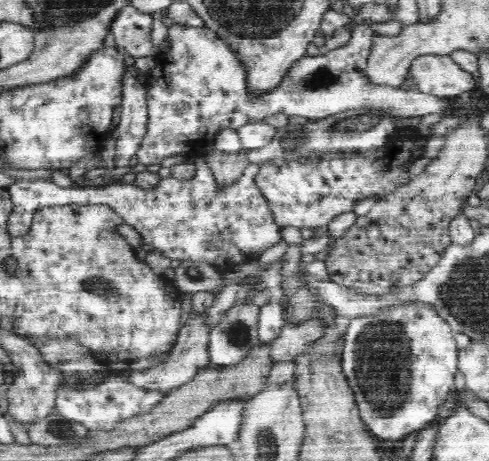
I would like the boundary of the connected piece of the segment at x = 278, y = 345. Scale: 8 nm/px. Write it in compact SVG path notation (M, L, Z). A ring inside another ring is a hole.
M316 320L302 327L286 324L280 335L269 343L272 360L275 363L294 361L298 355L302 355L306 346L321 336L322 331L324 326Z

